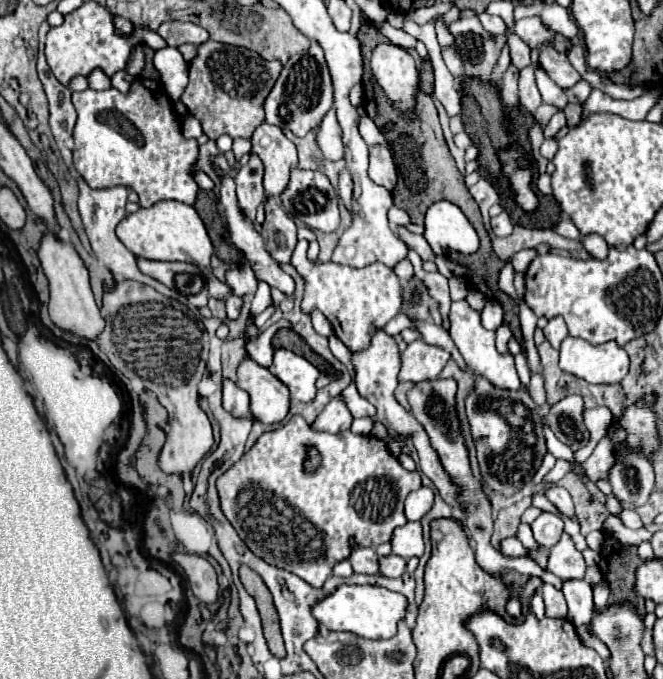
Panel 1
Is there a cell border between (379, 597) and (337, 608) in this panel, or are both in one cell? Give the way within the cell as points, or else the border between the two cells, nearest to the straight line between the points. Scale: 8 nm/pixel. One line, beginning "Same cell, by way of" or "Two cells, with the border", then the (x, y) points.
Same cell, by way of (358, 602)

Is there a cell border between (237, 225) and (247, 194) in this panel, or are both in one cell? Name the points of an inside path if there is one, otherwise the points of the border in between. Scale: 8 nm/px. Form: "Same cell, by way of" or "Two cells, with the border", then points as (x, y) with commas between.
Two cells, with the border (235, 177), (235, 191), (237, 194), (238, 208), (240, 208), (242, 214), (245, 215), (249, 223), (253, 223), (253, 227), (259, 233), (261, 233)

